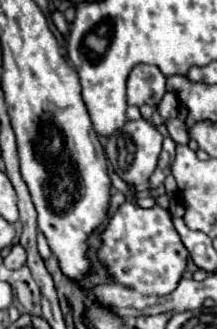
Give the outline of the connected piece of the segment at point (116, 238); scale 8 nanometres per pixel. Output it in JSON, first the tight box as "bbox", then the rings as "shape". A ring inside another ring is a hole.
{"bbox":[97,201,187,295],"shape":[[[125,201],[109,219],[101,233],[101,247],[97,249],[97,261],[111,273],[113,281],[131,289],[137,295],[169,295],[179,285],[187,269],[187,249],[175,231],[171,213],[155,203],[149,209],[137,203]]]}

